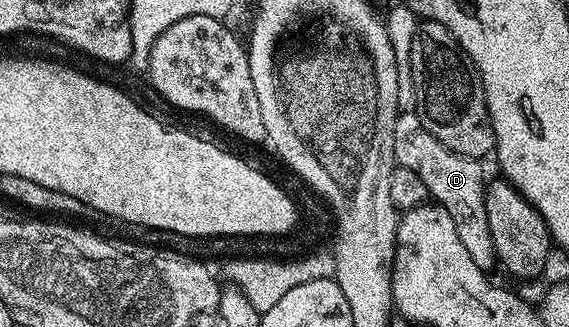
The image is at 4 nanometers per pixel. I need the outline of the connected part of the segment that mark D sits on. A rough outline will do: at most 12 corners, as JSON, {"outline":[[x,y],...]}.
{"outline":[[417,111],[394,127],[397,166],[414,170],[448,210],[483,272],[496,257],[488,180],[477,160],[448,150]]}

